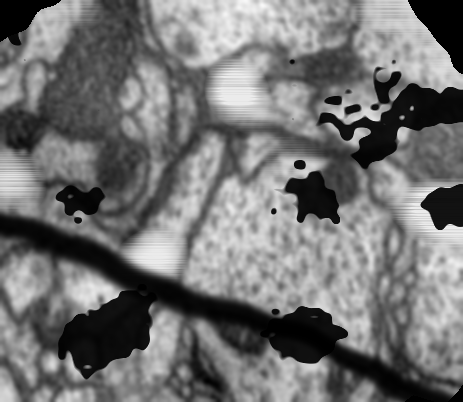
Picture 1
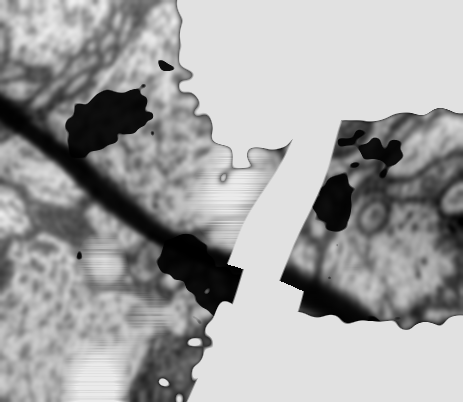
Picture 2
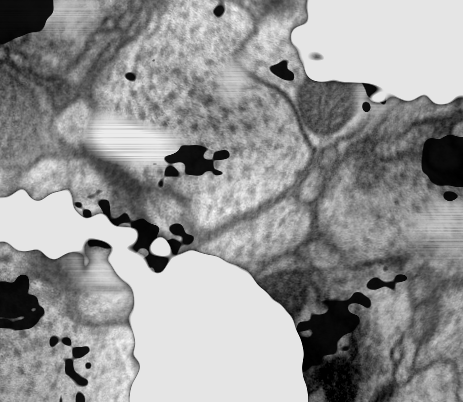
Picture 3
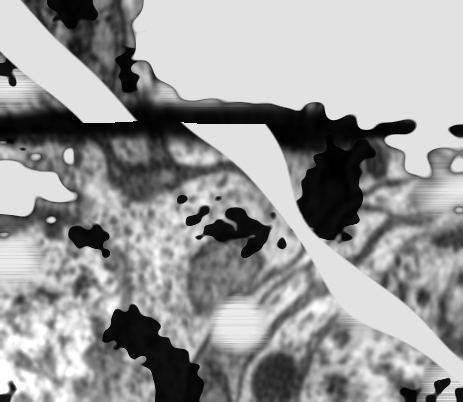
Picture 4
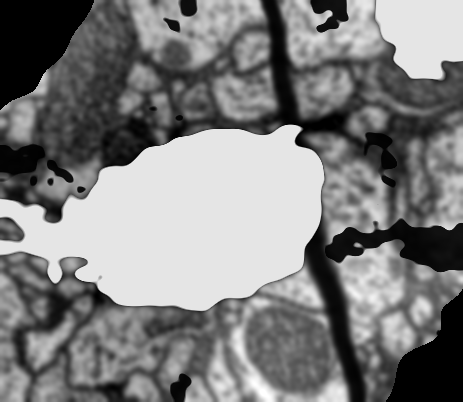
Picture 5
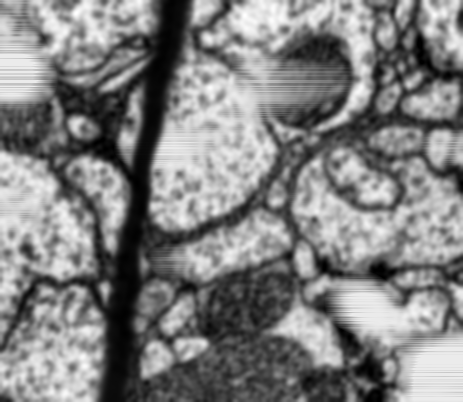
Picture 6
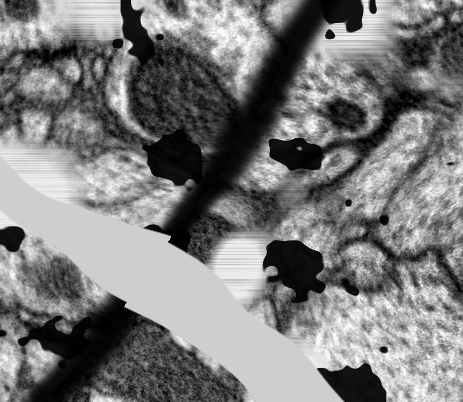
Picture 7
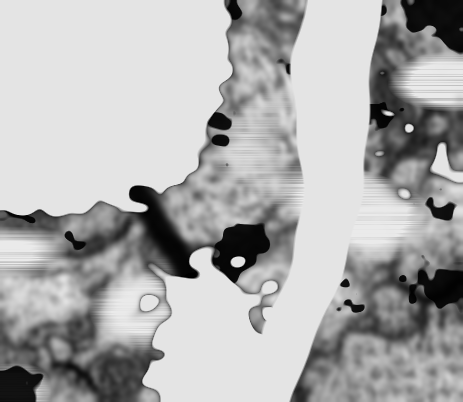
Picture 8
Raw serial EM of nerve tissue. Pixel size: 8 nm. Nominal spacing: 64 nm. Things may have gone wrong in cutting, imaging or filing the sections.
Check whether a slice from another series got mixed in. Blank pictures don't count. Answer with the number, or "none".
4

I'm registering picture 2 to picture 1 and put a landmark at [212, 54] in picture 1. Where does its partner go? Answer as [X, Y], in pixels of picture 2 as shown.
[125, 299]

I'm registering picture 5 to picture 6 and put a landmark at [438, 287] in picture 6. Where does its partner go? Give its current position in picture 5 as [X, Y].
[55, 325]

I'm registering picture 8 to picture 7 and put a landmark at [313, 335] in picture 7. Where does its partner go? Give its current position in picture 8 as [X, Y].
[324, 380]

